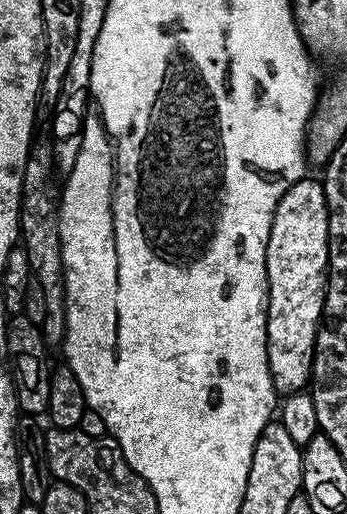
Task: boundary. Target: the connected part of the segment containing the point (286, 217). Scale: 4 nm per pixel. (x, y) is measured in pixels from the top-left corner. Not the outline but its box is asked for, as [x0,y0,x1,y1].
[267,178,329,394]

